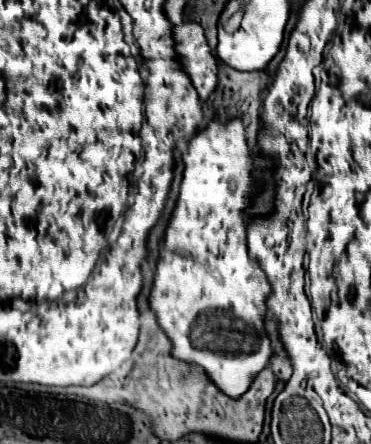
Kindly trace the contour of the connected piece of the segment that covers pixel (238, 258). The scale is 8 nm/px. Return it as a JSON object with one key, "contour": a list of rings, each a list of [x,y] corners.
{"contour":[[[214,118],[204,131],[192,137],[188,153],[184,155],[184,179],[180,197],[172,213],[166,237],[160,245],[160,259],[154,275],[154,287],[150,293],[150,305],[156,311],[160,327],[170,335],[174,355],[178,359],[198,363],[210,375],[210,379],[234,399],[240,397],[252,383],[258,371],[268,367],[272,355],[270,341],[262,329],[264,325],[264,299],[268,297],[270,285],[264,273],[248,259],[246,229],[242,209],[248,207],[250,195],[254,193],[250,175],[250,149],[246,147],[244,127],[240,119],[220,121]]]}

